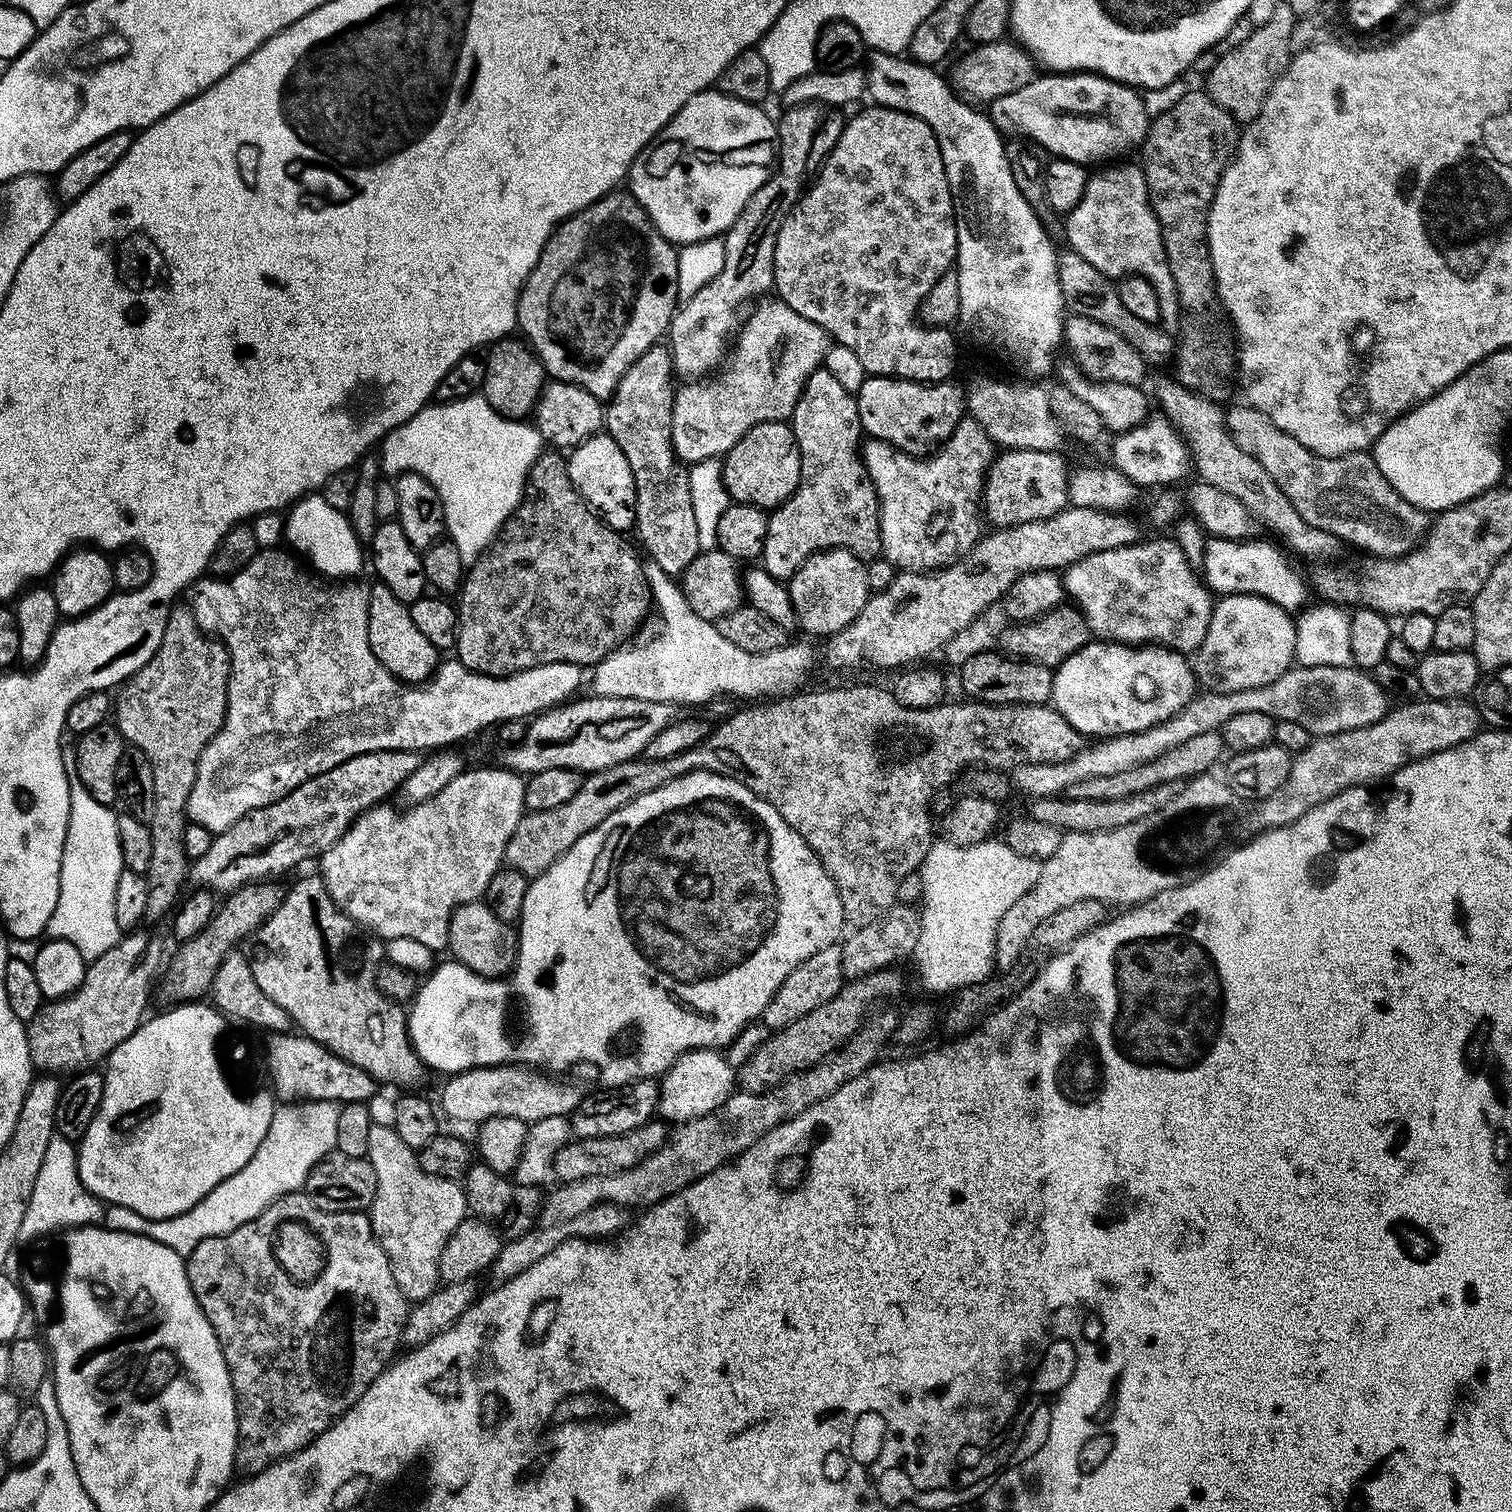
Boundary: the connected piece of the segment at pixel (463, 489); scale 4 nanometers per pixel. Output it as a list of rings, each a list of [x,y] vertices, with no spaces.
[[[477,394],[449,404],[429,403],[380,441],[378,459],[389,477],[416,472],[438,490],[447,535],[458,546],[465,565],[471,566],[487,552],[500,527],[520,505],[528,471],[541,451],[536,427],[499,416],[483,395]]]

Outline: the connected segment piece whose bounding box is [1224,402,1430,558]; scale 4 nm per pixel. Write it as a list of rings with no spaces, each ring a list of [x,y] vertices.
[[[1233,403],[1224,413],[1224,425],[1236,445],[1256,459],[1277,486],[1294,504],[1294,510],[1310,526],[1334,534],[1345,545],[1361,548],[1376,558],[1405,556],[1427,536],[1429,513],[1415,508],[1378,470],[1376,460],[1367,451],[1345,456],[1319,456],[1302,442],[1290,438],[1247,403]]]

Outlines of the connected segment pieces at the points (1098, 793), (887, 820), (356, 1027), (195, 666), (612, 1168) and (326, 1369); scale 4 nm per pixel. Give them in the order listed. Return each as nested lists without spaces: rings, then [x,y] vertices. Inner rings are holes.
[[[1219,731],[1197,734],[1186,742],[1166,750],[1158,758],[1150,758],[1150,762],[1138,762],[1138,766],[1130,766],[1126,770],[1118,770],[1118,774],[1102,774],[1094,778],[1086,778],[1082,782],[1074,782],[1066,789],[1070,798],[1130,798],[1130,794],[1142,794],[1142,790],[1151,790],[1154,786],[1162,786],[1166,782],[1179,780],[1187,782],[1194,776],[1203,776],[1211,773],[1212,768],[1220,760],[1220,755],[1225,755],[1226,749]]]
[[[852,684],[849,688],[820,688],[817,692],[804,691],[797,690],[791,694],[781,695],[779,698],[769,699],[767,702],[758,702],[755,703],[758,705],[754,708],[744,708],[741,712],[733,711],[723,717],[719,721],[720,725],[717,728],[715,725],[709,731],[708,737],[702,742],[698,742],[698,746],[694,746],[690,750],[682,750],[682,754],[670,754],[670,758],[654,758],[653,760],[637,758],[618,762],[618,766],[610,766],[606,770],[587,773],[581,779],[578,794],[574,794],[574,798],[570,798],[570,802],[562,802],[562,806],[554,806],[554,810],[525,811],[518,826],[514,826],[514,834],[510,834],[510,842],[504,851],[504,864],[529,878],[538,877],[558,857],[566,854],[566,850],[570,850],[570,846],[574,846],[574,842],[578,842],[578,838],[582,838],[582,834],[590,834],[590,830],[594,830],[594,826],[602,826],[602,822],[606,822],[606,818],[610,814],[614,814],[614,810],[626,806],[642,794],[650,794],[650,790],[658,790],[691,772],[713,772],[719,776],[734,778],[738,782],[742,782],[742,786],[746,786],[758,798],[770,802],[770,806],[774,806],[774,810],[778,810],[778,814],[782,814],[786,826],[790,826],[802,837],[806,846],[810,846],[810,850],[819,858],[826,874],[834,882],[834,886],[838,890],[838,898],[842,902],[845,921],[849,925],[861,928],[877,920],[887,908],[897,903],[899,896],[896,895],[899,894],[904,879],[911,872],[913,875],[923,864],[928,847],[932,845],[934,839],[934,833],[932,833],[934,820],[930,815],[932,795],[940,788],[949,787],[953,783],[952,776],[959,777],[961,773],[973,766],[1011,770],[1019,768],[1022,764],[1057,764],[1063,760],[1069,760],[1086,746],[1085,736],[1078,730],[1074,730],[1074,726],[1070,726],[1070,722],[1066,722],[1066,718],[1062,718],[1062,714],[1048,704],[981,704],[979,702],[951,704],[951,702],[945,702],[933,708],[911,708],[910,706],[902,706],[902,702],[898,702],[898,698],[894,698],[887,687],[875,688],[872,684]]]
[[[319,874],[304,876],[289,892],[285,891],[280,905],[270,913],[268,919],[263,920],[257,926],[247,944],[246,955],[250,962],[250,970],[254,970],[254,982],[258,982],[258,986],[262,986],[262,994],[266,994],[266,998],[274,998],[274,1002],[278,1002],[278,1006],[282,1006],[286,1010],[291,1023],[303,1035],[309,1036],[311,1040],[318,1042],[323,1048],[329,1048],[336,1056],[340,1056],[346,1062],[350,1062],[354,1066],[362,1066],[362,1070],[366,1070],[366,1074],[373,1076],[381,1085],[392,1086],[388,1084],[397,1084],[400,1090],[411,1089],[408,1087],[419,1078],[420,1071],[425,1071],[426,1065],[420,1060],[417,1052],[412,1049],[412,1039],[408,1036],[408,1018],[405,1009],[397,1001],[386,998],[382,994],[382,990],[378,990],[376,985],[378,966],[385,963],[386,960],[385,941],[369,932],[368,929],[361,926],[354,918],[350,918],[336,905],[334,898],[330,898],[324,880]]]
[[[180,602],[168,612],[166,634],[162,634],[162,642],[154,658],[150,658],[146,666],[142,666],[134,675],[128,677],[126,683],[119,689],[120,697],[118,695],[115,697],[114,723],[116,727],[131,747],[142,750],[142,754],[146,754],[150,762],[150,771],[154,773],[154,806],[152,819],[148,821],[150,870],[146,873],[148,889],[146,890],[145,921],[160,920],[164,915],[167,917],[181,899],[180,891],[184,888],[184,880],[186,884],[189,879],[190,861],[182,846],[186,826],[190,823],[188,799],[190,790],[194,786],[194,778],[198,774],[198,762],[202,750],[206,750],[214,734],[218,734],[218,730],[224,725],[224,716],[228,713],[229,678],[228,648],[216,637],[205,634],[198,626],[191,607],[187,603]]]
[[[653,1118],[648,1123],[630,1130],[626,1134],[614,1134],[606,1138],[572,1138],[558,1154],[554,1154],[552,1176],[559,1183],[578,1182],[582,1178],[598,1178],[618,1174],[622,1170],[630,1170],[638,1166],[654,1150],[662,1147],[668,1139],[669,1125],[663,1119]]]
[[[290,1192],[266,1206],[252,1221],[224,1236],[209,1236],[198,1242],[193,1252],[186,1257],[186,1267],[194,1298],[202,1314],[206,1314],[210,1326],[214,1326],[218,1346],[230,1370],[236,1395],[236,1468],[244,1471],[244,1474],[265,1472],[272,1464],[277,1464],[287,1456],[303,1450],[307,1444],[314,1443],[326,1429],[332,1427],[337,1418],[356,1405],[358,1398],[362,1398],[365,1390],[380,1377],[381,1372],[397,1355],[396,1347],[401,1347],[410,1304],[398,1290],[390,1262],[372,1232],[372,1221],[363,1212],[323,1212],[318,1206],[314,1206],[314,1202],[310,1202],[307,1192]]]

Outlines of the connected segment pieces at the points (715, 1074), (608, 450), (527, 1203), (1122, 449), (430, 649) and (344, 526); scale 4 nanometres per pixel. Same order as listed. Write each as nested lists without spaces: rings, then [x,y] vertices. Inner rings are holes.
[[[696,1049],[681,1055],[661,1077],[660,1085],[659,1115],[665,1121],[681,1124],[709,1113],[732,1095],[736,1086],[735,1069],[719,1051]]]
[[[597,434],[586,438],[580,445],[571,449],[566,456],[570,482],[578,490],[578,494],[587,502],[589,508],[600,517],[604,523],[609,524],[613,530],[621,534],[631,533],[636,527],[636,491],[634,490],[634,470],[630,470],[630,462],[626,454],[622,454],[618,442],[607,434]]]
[[[483,1162],[473,1163],[467,1176],[462,1181],[468,1207],[473,1217],[482,1219],[492,1225],[501,1237],[517,1240],[537,1227],[540,1219],[540,1207],[544,1204],[544,1196],[537,1186],[522,1186],[507,1175],[490,1170]]]
[[[1162,414],[1149,415],[1148,419],[1142,421],[1138,426],[1134,426],[1130,430],[1119,433],[1115,437],[1116,440],[1112,444],[1112,460],[1111,463],[1121,472],[1126,474],[1126,478],[1130,478],[1138,486],[1144,484],[1164,484],[1160,486],[1172,486],[1175,480],[1183,478],[1187,472],[1190,472],[1190,453],[1188,451],[1188,443],[1181,436],[1177,428]]]
[[[376,582],[368,588],[368,621],[366,630],[370,638],[370,650],[382,666],[405,684],[421,685],[431,677],[441,663],[442,656],[426,637],[414,627],[408,605],[403,604],[386,585]]]
[[[309,494],[296,501],[287,509],[286,519],[284,521],[283,539],[286,541],[287,547],[293,553],[299,554],[321,577],[324,578],[356,578],[360,572],[360,567],[365,567],[366,552],[362,549],[362,541],[354,534],[352,523],[349,522],[345,513],[334,510],[334,506],[330,506],[324,501],[323,495]]]

